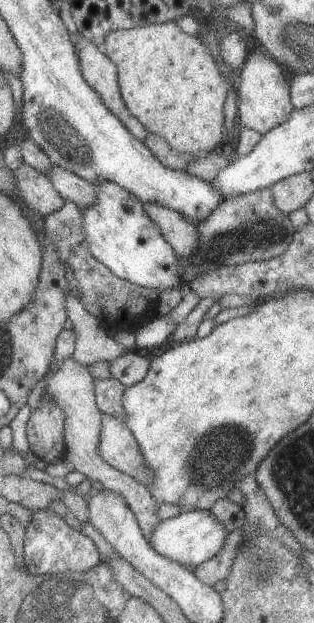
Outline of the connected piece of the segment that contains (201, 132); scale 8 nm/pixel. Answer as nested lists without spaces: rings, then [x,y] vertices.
[[[169,21],[107,33],[102,51],[118,68],[118,83],[124,103],[149,133],[162,136],[178,153],[194,156],[195,153],[224,148],[226,128],[223,104],[228,83],[219,72],[205,40],[198,35],[187,34],[175,21]]]

